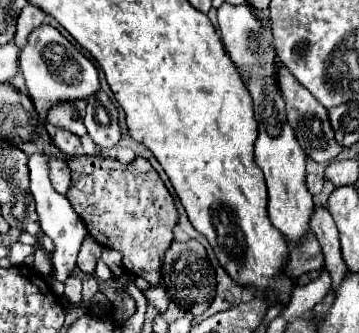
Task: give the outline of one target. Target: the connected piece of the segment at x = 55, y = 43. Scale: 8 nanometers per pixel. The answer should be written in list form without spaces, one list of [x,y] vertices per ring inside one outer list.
[[[41,25],[31,31],[27,45],[19,55],[19,67],[41,119],[45,119],[51,103],[61,103],[63,99],[85,99],[99,89],[99,73],[95,65],[51,25]]]

